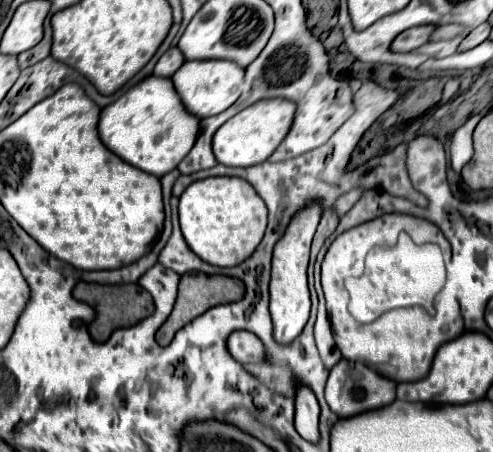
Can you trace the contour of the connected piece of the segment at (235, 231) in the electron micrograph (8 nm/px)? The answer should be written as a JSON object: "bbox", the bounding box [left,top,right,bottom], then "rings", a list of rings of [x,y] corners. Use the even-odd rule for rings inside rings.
{"bbox":[179,176,267,266],"rings":[[[217,176],[193,182],[179,200],[179,224],[187,246],[207,264],[237,266],[253,254],[267,226],[267,208],[243,178]]]}

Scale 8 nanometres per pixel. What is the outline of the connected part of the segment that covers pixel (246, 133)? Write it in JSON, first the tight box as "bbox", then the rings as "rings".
{"bbox":[212,98,295,166],"rings":[[[283,98],[263,100],[259,104],[245,108],[229,122],[225,122],[214,134],[212,149],[217,162],[225,166],[255,166],[259,162],[265,162],[289,132],[293,114],[295,114],[295,104]]]}

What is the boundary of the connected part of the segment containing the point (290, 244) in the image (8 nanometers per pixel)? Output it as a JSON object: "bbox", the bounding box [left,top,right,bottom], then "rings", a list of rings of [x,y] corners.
{"bbox":[271,204,321,346],"rings":[[[309,204],[303,212],[297,212],[285,232],[285,236],[277,242],[273,252],[273,268],[271,268],[271,320],[273,320],[273,338],[281,346],[289,346],[301,332],[309,320],[309,288],[307,288],[307,262],[309,262],[309,246],[315,234],[315,228],[321,220],[321,206]]]}

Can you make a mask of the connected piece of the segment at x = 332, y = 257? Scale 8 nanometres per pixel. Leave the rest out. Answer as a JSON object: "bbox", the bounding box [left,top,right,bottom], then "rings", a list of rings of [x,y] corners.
{"bbox":[321,214,463,382],"rings":[[[385,214],[383,218],[375,218],[369,220],[367,224],[359,224],[359,228],[351,228],[333,240],[321,264],[321,284],[327,300],[327,314],[331,320],[337,348],[341,350],[343,358],[351,362],[363,362],[371,368],[389,366],[393,368],[389,372],[393,374],[395,382],[415,382],[427,376],[437,348],[463,334],[463,318],[459,314],[457,304],[453,306],[435,304],[435,316],[429,316],[419,306],[403,306],[403,308],[393,308],[383,316],[379,316],[377,320],[365,324],[359,324],[351,318],[350,295],[344,285],[349,278],[343,280],[343,276],[351,272],[351,264],[359,264],[359,260],[365,260],[363,252],[367,252],[367,248],[371,248],[371,244],[375,244],[375,240],[379,240],[383,232],[407,232],[415,244],[433,242],[443,250],[447,260],[451,258],[451,246],[447,244],[443,232],[439,232],[439,228],[429,220],[421,220],[407,214]]]}

